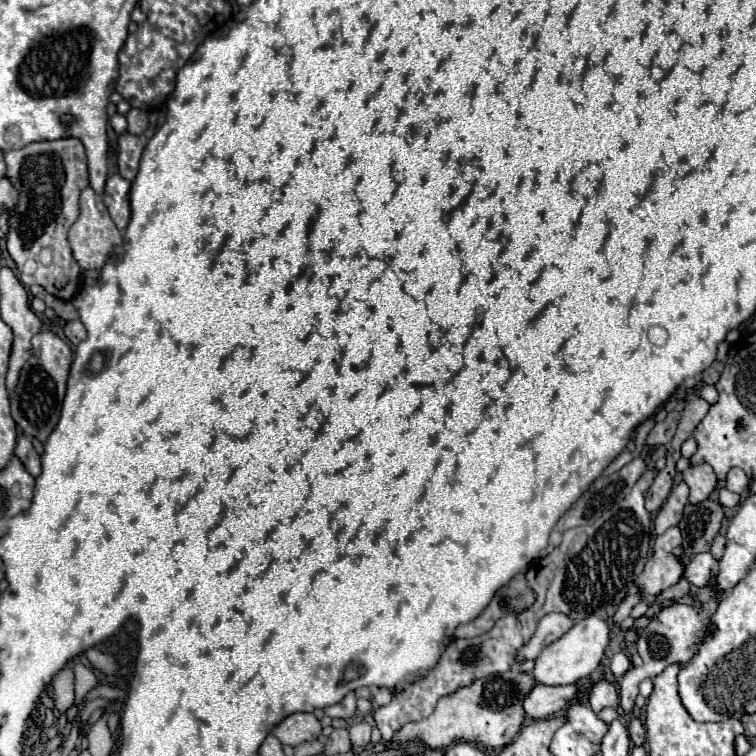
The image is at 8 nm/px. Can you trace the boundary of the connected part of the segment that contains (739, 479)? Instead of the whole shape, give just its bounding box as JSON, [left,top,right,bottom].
[727,469,749,493]

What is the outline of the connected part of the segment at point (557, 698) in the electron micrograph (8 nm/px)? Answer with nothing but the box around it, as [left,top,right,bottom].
[523,685,577,719]

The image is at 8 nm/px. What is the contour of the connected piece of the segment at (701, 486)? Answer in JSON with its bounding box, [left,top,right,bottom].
[683,465,717,505]

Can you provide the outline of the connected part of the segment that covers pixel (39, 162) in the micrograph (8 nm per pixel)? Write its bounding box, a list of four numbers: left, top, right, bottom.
[5,137,89,301]

